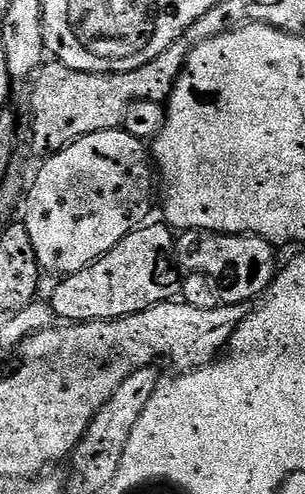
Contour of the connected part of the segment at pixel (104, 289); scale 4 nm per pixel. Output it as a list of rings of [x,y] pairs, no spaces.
[[[145,224],[130,232],[106,256],[97,262],[91,262],[78,272],[61,277],[57,281],[50,299],[52,310],[59,321],[64,324],[79,324],[82,322],[110,322],[113,318],[125,318],[131,314],[142,312],[146,308],[154,308],[163,302],[171,302],[181,293],[182,274],[173,258],[174,234],[167,225],[152,226]]]

